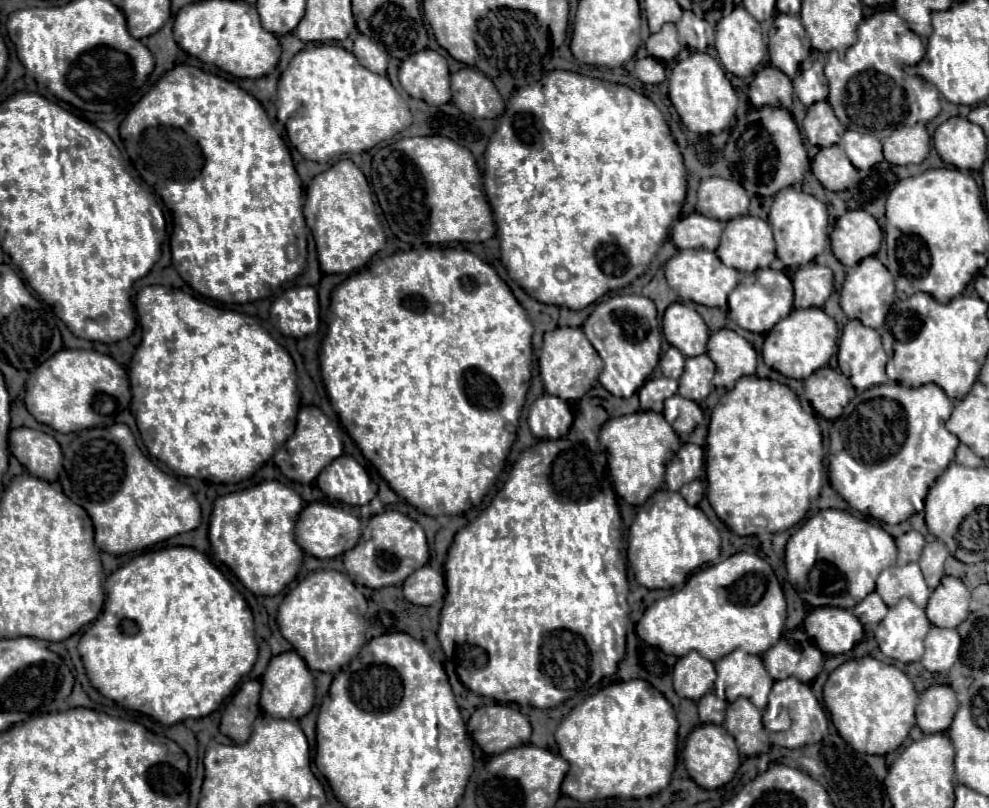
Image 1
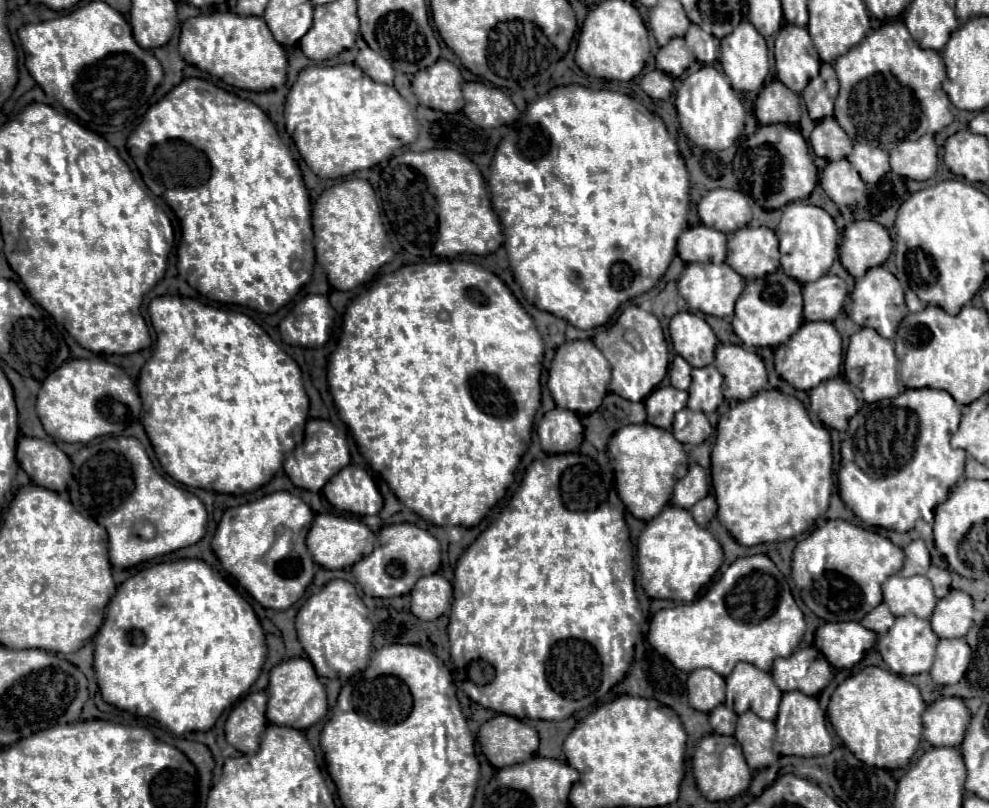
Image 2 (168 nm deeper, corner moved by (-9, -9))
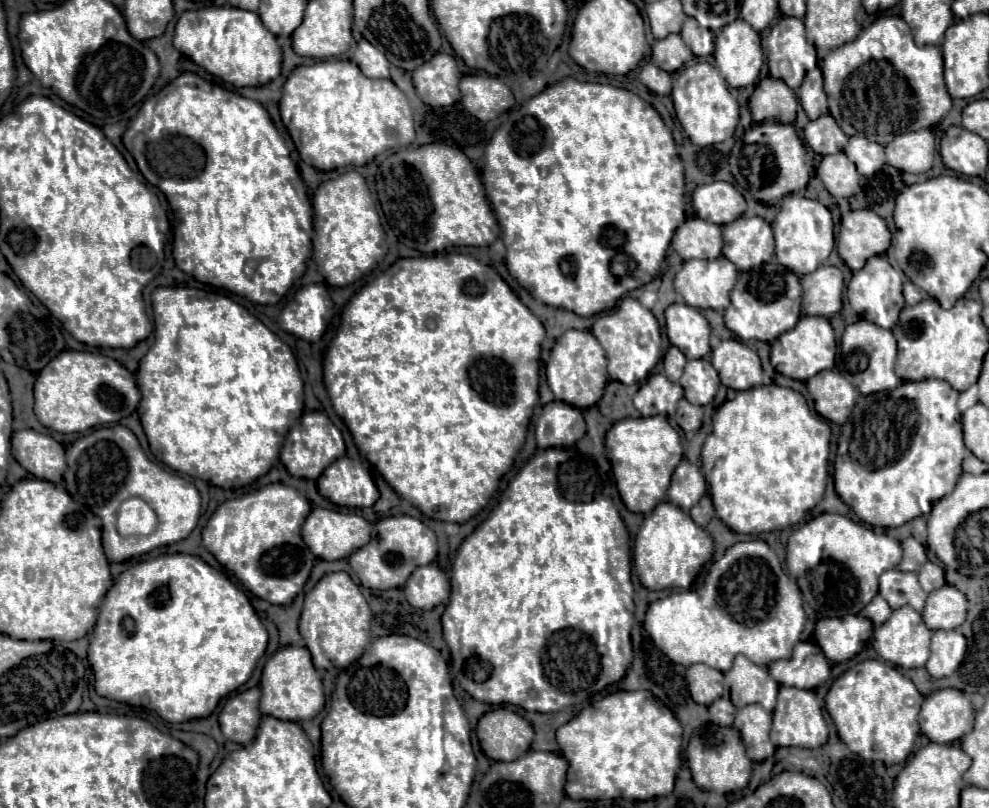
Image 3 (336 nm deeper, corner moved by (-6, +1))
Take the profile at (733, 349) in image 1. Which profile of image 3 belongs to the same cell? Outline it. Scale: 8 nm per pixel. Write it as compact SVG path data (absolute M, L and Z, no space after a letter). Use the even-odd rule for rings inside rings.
M722 340L720 346L712 350L712 366L728 388L748 390L762 384L762 364L758 354L738 340Z

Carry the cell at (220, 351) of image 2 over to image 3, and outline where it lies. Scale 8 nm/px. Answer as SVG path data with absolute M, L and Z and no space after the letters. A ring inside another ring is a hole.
M182 286L156 288L152 308L154 346L140 360L135 374L142 394L137 412L150 452L172 470L220 488L240 488L264 476L304 408L304 384L290 346L244 306L222 294Z

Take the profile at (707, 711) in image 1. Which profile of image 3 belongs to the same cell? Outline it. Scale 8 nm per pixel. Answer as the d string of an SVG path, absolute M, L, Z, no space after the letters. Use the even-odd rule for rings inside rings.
M718 698L716 702L712 702L708 706L708 712L710 712L710 720L718 726L732 726L736 716L736 708L728 698Z

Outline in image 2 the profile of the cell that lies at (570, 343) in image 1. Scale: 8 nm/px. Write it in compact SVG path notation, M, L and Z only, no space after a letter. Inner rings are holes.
M571 340L557 348L549 368L547 388L559 408L567 408L579 414L591 414L601 406L601 400L607 394L609 380L611 366L607 364L607 358L599 352L599 348L595 348L591 340Z

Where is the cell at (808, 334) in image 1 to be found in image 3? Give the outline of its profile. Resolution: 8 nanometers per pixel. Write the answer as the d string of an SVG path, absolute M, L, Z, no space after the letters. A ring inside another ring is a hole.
M802 316L794 330L776 338L776 342L772 342L770 352L770 362L774 370L794 380L808 380L822 370L834 368L834 358L836 358L836 338L830 322L826 318L812 316Z

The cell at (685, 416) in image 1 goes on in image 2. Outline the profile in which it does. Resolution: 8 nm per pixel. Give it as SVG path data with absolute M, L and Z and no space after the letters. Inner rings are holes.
M683 408L673 422L673 436L683 444L701 444L713 432L707 416L703 412L695 412Z

